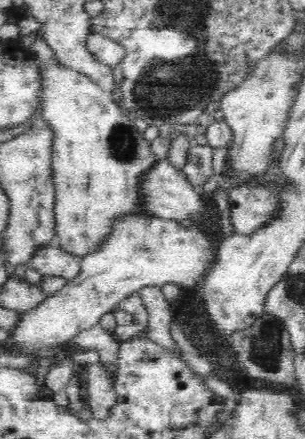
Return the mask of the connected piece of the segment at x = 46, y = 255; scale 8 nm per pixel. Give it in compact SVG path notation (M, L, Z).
M53 243L37 252L31 260L31 265L41 275L58 276L66 282L71 282L79 276L81 263L75 256L66 255L56 248Z

